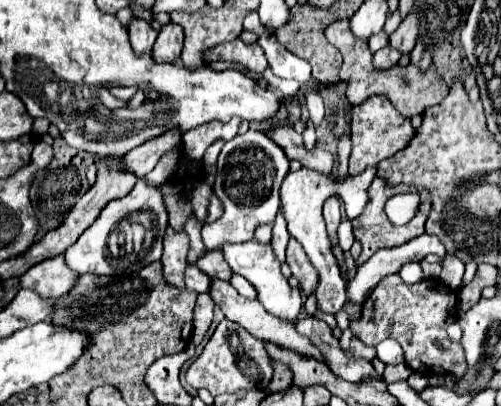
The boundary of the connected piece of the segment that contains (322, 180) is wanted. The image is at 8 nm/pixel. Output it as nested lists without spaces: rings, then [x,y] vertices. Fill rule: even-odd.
[[[305,166],[297,172],[287,172],[287,178],[283,180],[283,186],[281,186],[281,212],[287,220],[289,234],[297,242],[303,244],[311,264],[319,272],[319,288],[315,292],[319,310],[335,314],[345,304],[345,282],[341,278],[339,266],[331,252],[331,242],[325,232],[325,220],[321,216],[321,206],[323,206],[325,198],[329,198],[329,178],[327,176],[323,176],[311,168],[305,168]]]

